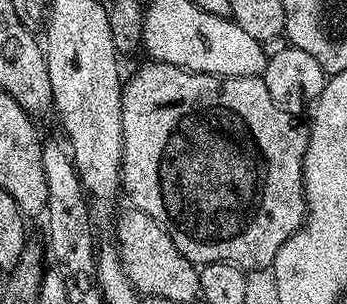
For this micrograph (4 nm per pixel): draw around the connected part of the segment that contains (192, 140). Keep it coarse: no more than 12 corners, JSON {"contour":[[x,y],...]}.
{"contour":[[147,61],[122,189],[189,262],[273,267],[310,128],[263,79]]}

